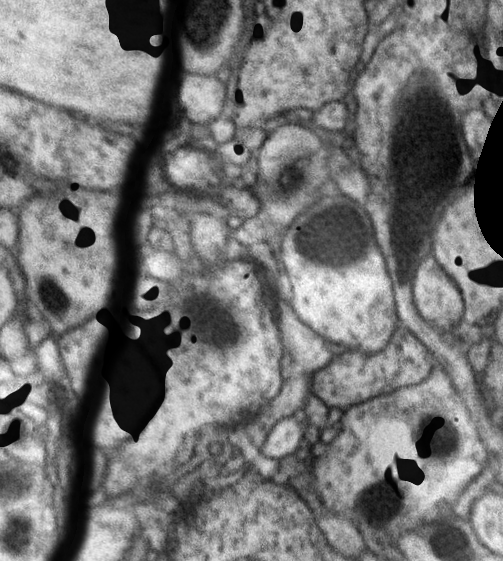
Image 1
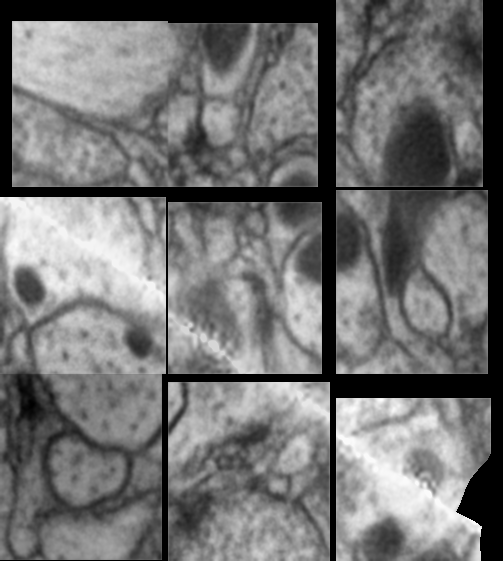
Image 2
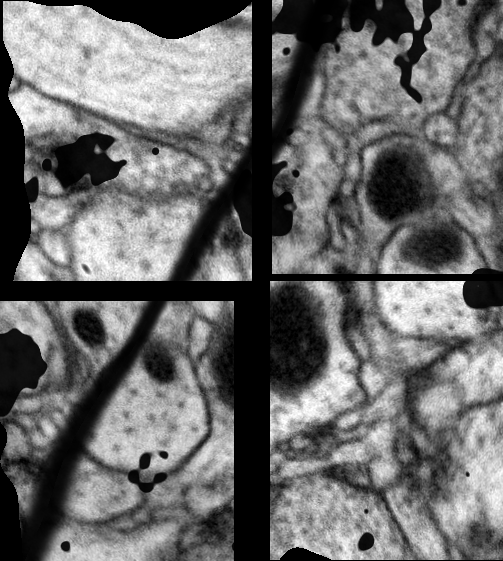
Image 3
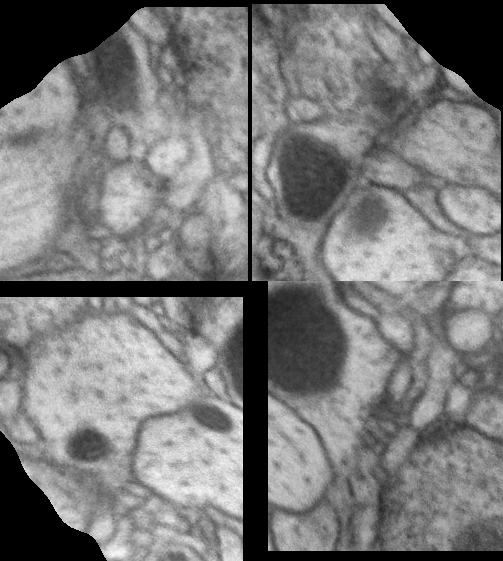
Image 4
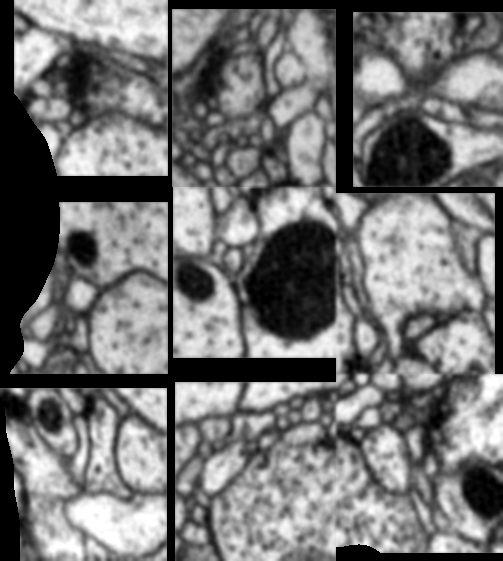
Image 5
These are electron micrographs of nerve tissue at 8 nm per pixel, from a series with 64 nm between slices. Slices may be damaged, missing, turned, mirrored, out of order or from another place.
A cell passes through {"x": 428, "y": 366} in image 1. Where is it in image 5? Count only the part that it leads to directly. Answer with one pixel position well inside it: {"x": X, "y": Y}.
{"x": 465, "y": 343}

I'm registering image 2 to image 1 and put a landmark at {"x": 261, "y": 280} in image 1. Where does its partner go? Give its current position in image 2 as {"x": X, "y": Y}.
{"x": 259, "y": 297}

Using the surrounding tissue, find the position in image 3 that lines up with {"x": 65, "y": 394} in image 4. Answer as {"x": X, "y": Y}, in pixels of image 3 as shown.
{"x": 110, "y": 244}

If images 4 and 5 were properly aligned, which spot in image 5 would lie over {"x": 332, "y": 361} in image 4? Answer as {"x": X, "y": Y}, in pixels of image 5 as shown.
{"x": 320, "y": 318}

